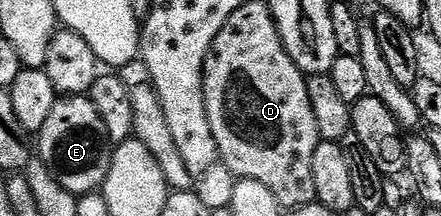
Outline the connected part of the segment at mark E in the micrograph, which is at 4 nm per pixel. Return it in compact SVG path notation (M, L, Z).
M62 96L52 108L44 128L36 134L36 154L47 168L76 195L101 191L112 164L115 143L104 128L104 120L96 110L96 104L88 96Z

